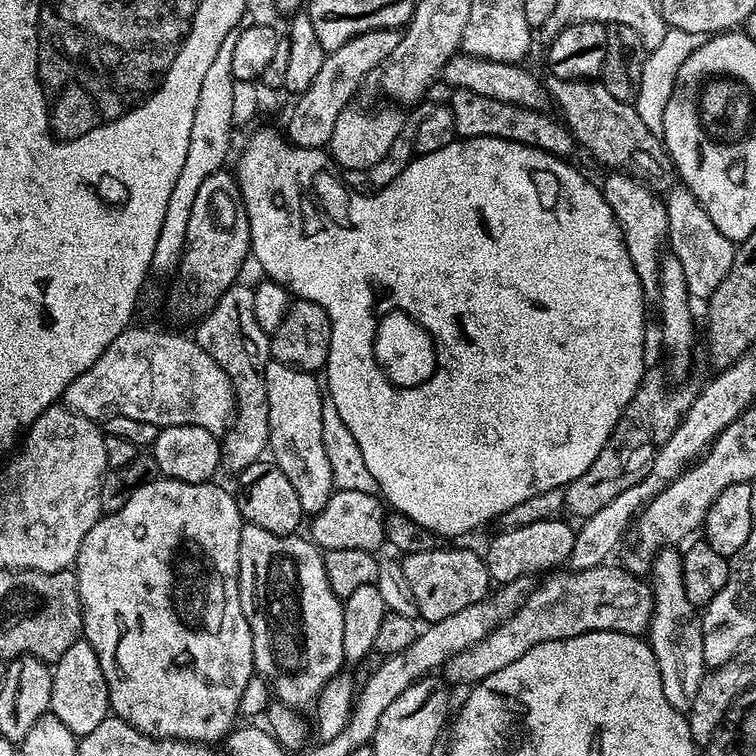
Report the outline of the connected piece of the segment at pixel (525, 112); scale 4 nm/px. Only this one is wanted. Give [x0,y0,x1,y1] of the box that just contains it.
[450,88,574,157]

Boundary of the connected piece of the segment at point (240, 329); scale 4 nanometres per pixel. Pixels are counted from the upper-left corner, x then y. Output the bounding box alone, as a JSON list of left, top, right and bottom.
[194,288,270,474]

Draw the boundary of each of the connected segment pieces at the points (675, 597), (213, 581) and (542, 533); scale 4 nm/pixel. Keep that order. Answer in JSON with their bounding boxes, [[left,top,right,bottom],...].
[[646,546,706,713],[74,478,254,745],[482,518,576,586]]

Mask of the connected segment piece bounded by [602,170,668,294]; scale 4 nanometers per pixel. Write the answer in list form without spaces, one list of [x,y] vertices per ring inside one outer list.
[[[612,170],[602,183],[602,191],[614,218],[620,227],[620,233],[626,246],[626,254],[630,254],[630,262],[634,262],[634,274],[638,274],[640,285],[645,293],[652,294],[659,286],[659,266],[662,250],[668,234],[668,206],[647,188],[643,179],[637,178],[624,170]]]

